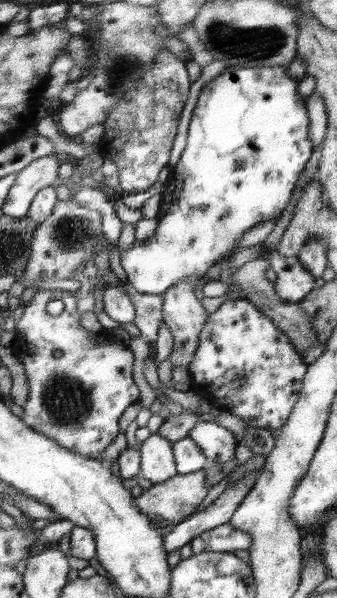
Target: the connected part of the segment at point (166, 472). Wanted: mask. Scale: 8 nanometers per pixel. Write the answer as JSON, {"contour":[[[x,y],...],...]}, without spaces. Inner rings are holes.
{"contour":[[[160,434],[150,435],[145,441],[140,442],[138,449],[140,450],[139,477],[147,478],[152,484],[159,484],[178,473],[172,443]]]}

